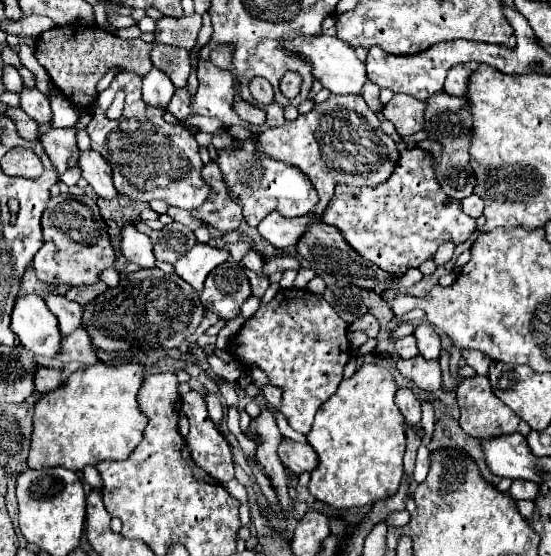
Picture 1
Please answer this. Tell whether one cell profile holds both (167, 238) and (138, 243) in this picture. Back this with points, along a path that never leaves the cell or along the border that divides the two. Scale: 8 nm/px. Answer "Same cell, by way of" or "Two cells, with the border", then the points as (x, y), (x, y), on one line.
Two cells, with the border (136, 225), (136, 227), (142, 233), (147, 234), (147, 236), (153, 241), (153, 252), (155, 253), (155, 256), (157, 257), (158, 261)

